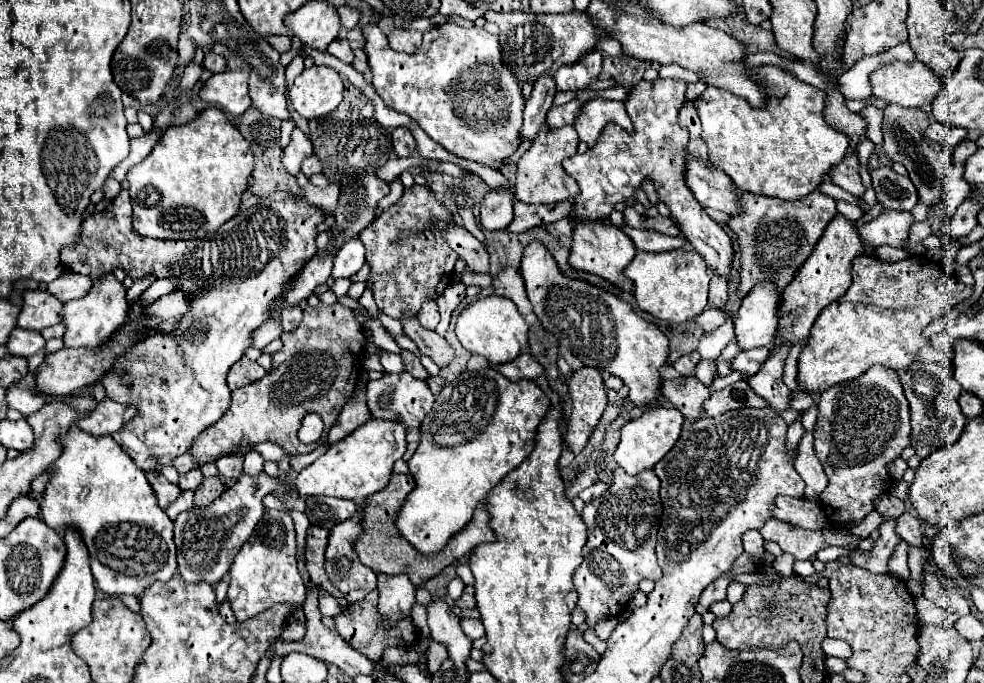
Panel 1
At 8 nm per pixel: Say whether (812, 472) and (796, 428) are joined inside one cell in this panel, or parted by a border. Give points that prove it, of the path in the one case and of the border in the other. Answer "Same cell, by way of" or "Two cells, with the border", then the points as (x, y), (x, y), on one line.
Two cells, with the border (794, 453), (798, 450), (801, 439), (803, 438), (803, 435), (806, 432)

